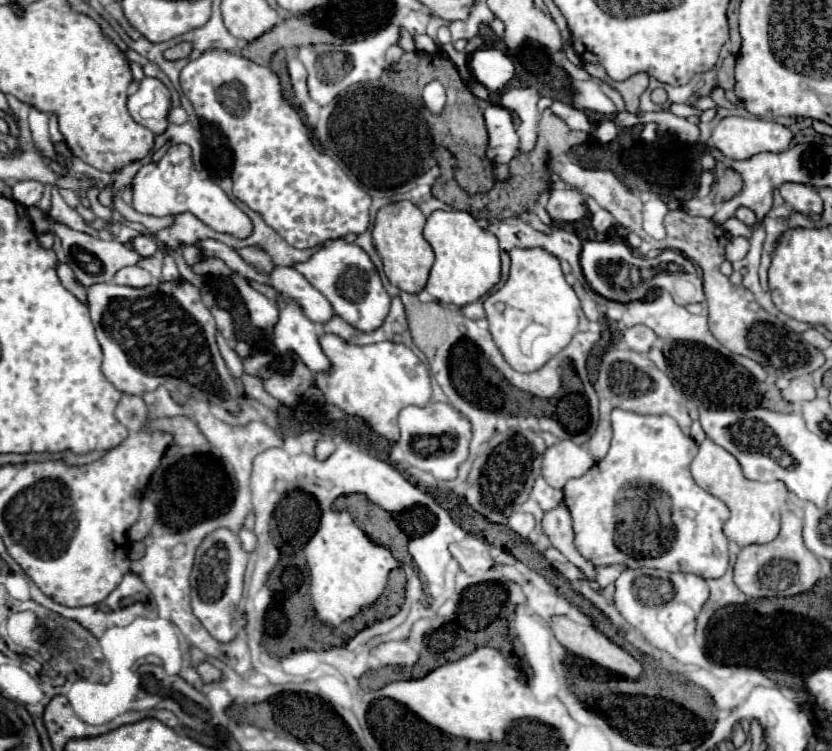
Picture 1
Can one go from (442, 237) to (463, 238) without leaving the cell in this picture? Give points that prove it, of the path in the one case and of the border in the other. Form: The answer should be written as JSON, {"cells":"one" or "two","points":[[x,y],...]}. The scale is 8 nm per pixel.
{"cells":"one","points":[[453,239]]}

